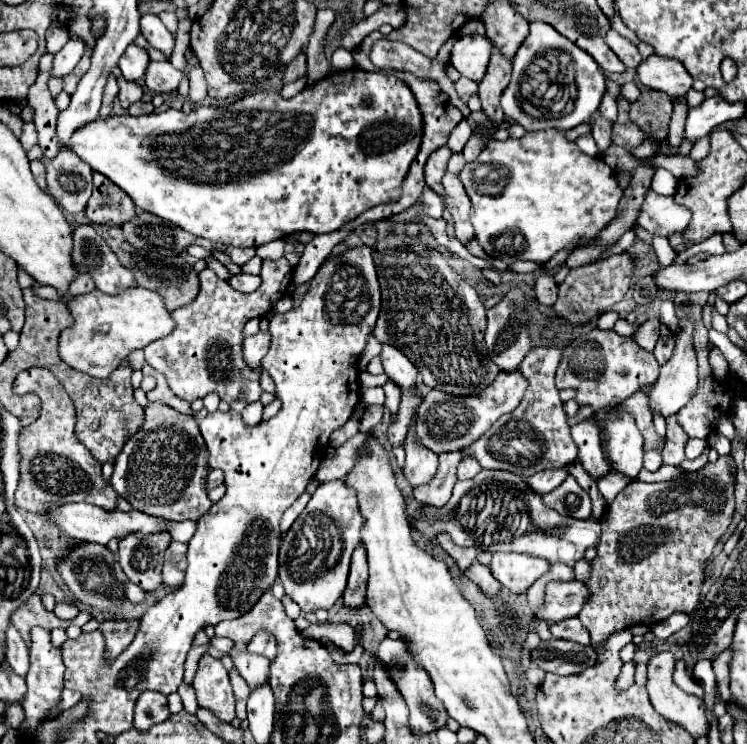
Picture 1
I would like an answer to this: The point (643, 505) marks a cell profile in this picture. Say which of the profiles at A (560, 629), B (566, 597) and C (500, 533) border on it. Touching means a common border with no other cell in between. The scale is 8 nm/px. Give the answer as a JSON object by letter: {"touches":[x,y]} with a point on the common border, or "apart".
{"A":{"touches":[585,628]},"B":{"touches":[587,600]},"C":{"touches":[600,532]}}

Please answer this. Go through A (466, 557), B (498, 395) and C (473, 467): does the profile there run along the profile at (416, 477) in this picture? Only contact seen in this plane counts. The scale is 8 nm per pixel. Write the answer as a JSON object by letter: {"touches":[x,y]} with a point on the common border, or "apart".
{"A":"apart","B":{"touches":[419,440]},"C":"apart"}

